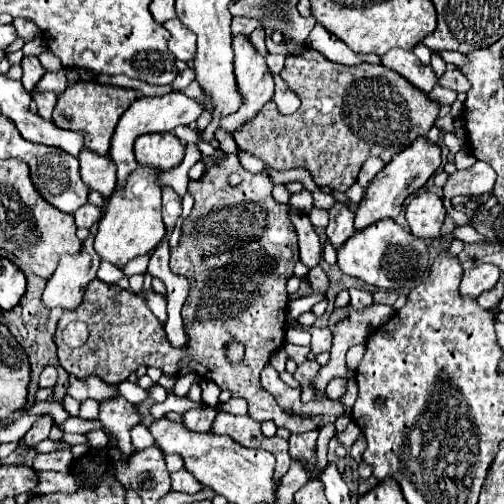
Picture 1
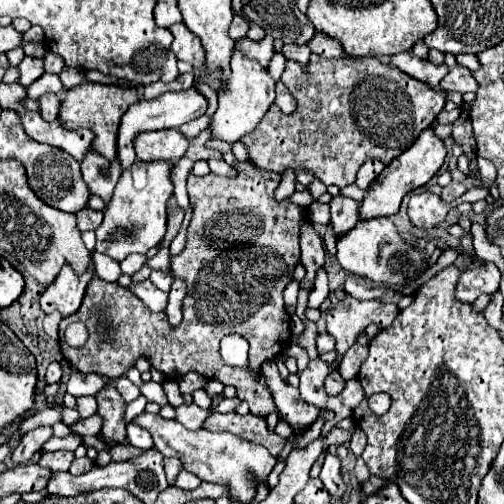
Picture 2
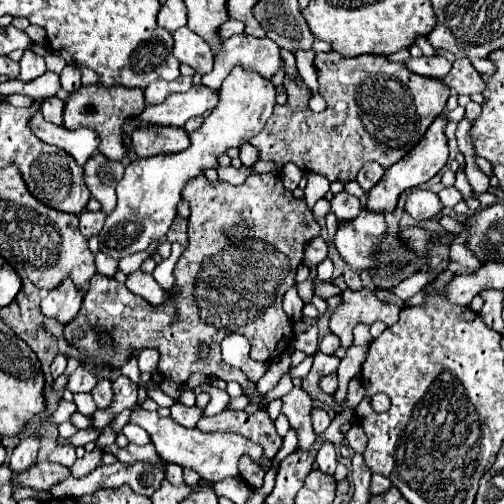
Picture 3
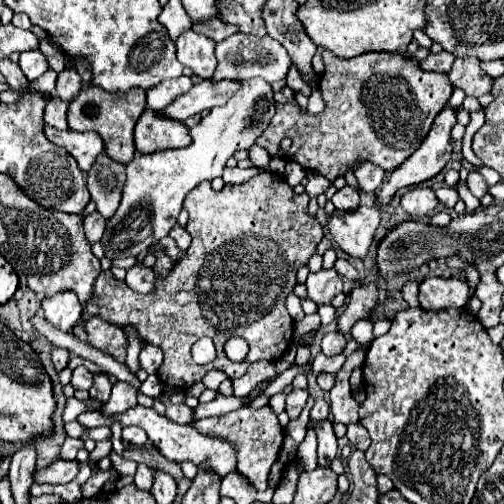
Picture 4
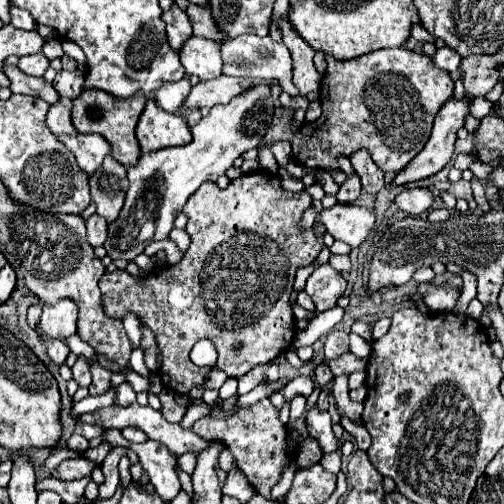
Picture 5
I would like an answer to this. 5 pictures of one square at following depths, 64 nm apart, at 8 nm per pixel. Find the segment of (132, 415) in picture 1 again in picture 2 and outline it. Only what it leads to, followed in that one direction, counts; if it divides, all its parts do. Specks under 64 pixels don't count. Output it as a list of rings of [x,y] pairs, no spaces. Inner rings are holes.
[[[108,384],[102,392],[96,394],[96,400],[98,400],[98,416],[102,416],[102,437],[126,446],[128,422],[124,420],[126,412],[124,398],[118,394],[118,390],[114,390],[112,384]]]

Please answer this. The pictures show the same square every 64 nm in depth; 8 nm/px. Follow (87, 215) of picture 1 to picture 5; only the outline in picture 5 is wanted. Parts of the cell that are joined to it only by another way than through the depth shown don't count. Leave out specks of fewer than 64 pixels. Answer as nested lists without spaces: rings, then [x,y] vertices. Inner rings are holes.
[[[92,214],[86,220],[86,228],[88,228],[88,242],[90,246],[102,246],[106,240],[106,220],[98,214]]]

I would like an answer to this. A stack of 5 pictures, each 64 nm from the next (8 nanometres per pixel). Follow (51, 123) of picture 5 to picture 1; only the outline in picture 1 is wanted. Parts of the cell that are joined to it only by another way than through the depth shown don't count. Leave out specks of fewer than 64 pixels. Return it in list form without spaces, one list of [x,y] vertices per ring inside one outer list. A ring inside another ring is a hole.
[[[34,92],[32,98],[38,106],[38,114],[44,120],[52,120],[52,110],[56,106],[56,94],[54,92]]]

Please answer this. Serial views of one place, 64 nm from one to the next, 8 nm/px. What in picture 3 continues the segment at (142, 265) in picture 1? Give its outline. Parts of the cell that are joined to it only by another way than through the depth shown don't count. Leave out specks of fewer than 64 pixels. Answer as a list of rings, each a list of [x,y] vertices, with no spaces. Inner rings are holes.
[[[142,251],[138,253],[134,253],[128,255],[120,260],[118,260],[118,268],[126,275],[130,275],[131,273],[138,270],[143,261],[149,256],[148,251]]]

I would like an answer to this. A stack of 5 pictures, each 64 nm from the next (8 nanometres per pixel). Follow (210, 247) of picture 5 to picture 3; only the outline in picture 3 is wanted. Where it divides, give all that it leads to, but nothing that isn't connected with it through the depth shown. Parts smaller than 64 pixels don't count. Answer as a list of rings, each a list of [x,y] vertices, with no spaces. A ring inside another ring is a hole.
[[[250,174],[244,184],[232,186],[228,182],[212,184],[204,176],[200,180],[192,180],[184,186],[182,196],[190,204],[190,218],[188,218],[188,246],[182,252],[174,276],[176,276],[176,320],[170,320],[170,298],[158,306],[152,308],[146,300],[132,300],[132,292],[120,284],[114,278],[106,276],[94,276],[90,280],[90,286],[84,294],[82,308],[72,320],[72,324],[64,324],[64,338],[68,346],[78,350],[80,362],[86,366],[106,366],[108,370],[120,370],[122,364],[128,362],[128,358],[134,352],[140,352],[144,348],[156,348],[160,352],[158,370],[164,378],[182,384],[192,372],[200,372],[204,376],[216,376],[224,382],[238,382],[242,386],[244,396],[248,396],[250,402],[262,404],[264,396],[258,394],[256,386],[246,378],[246,374],[238,368],[228,366],[220,356],[220,342],[228,332],[238,332],[248,338],[252,352],[250,358],[256,362],[270,362],[278,358],[286,348],[290,348],[294,340],[294,328],[292,320],[282,310],[282,296],[284,292],[294,286],[296,268],[304,260],[304,246],[310,238],[320,234],[320,228],[316,220],[312,218],[310,208],[304,200],[296,200],[288,190],[284,190],[280,176],[276,174]],[[74,328],[84,330],[82,340],[72,338]],[[100,332],[110,332],[112,340],[116,340],[116,348],[104,348],[100,346]],[[200,344],[206,344],[210,348],[206,358],[198,358]]]

